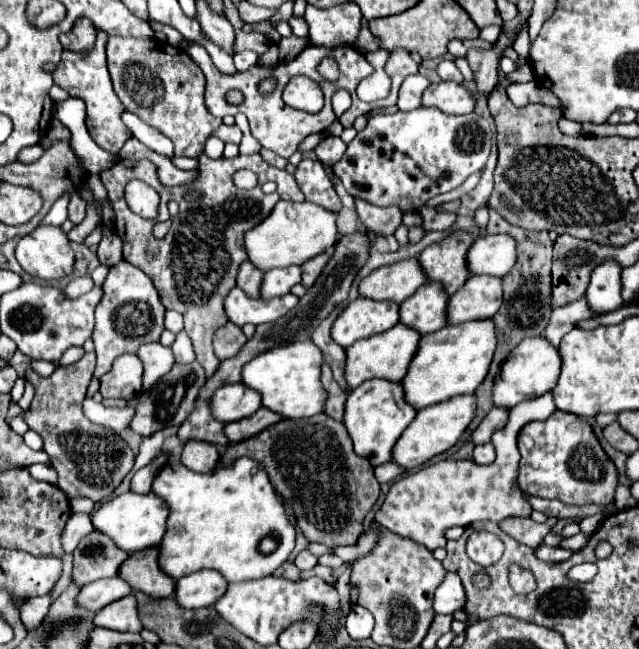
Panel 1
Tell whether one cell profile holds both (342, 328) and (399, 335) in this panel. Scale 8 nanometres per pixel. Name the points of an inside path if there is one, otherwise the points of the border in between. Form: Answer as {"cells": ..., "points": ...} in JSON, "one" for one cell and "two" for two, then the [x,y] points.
{"cells":"two","points":[[346,350],[353,343],[373,335],[378,335],[383,331],[388,331],[399,323]]}

